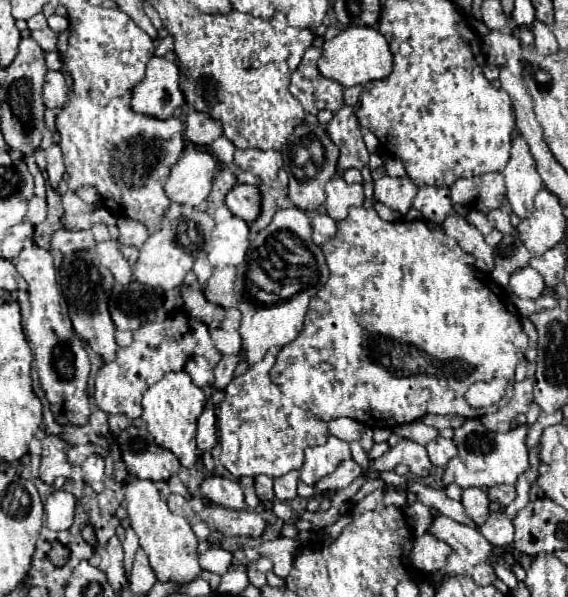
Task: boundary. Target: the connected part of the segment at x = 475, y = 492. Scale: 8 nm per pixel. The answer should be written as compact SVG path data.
M469 487L461 493L461 503L465 509L465 515L469 519L473 519L475 525L481 525L481 521L485 521L485 517L489 515L489 499L487 493L479 487Z

